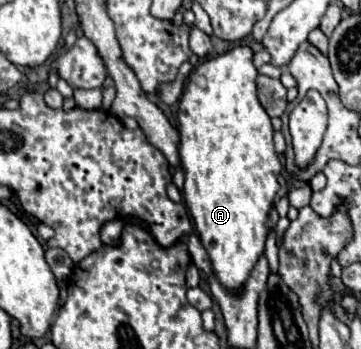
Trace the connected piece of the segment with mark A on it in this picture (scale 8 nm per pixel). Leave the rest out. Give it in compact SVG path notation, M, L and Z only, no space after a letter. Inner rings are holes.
M240 45L218 57L206 59L188 75L188 83L184 85L178 107L180 161L186 175L182 195L200 233L200 241L212 259L212 269L218 281L230 291L242 287L254 263L264 253L264 243L268 235L266 219L272 207L272 199L280 187L276 177L282 171L282 163L274 151L274 131L270 117L256 95L258 71L252 59L254 51L248 45Z

